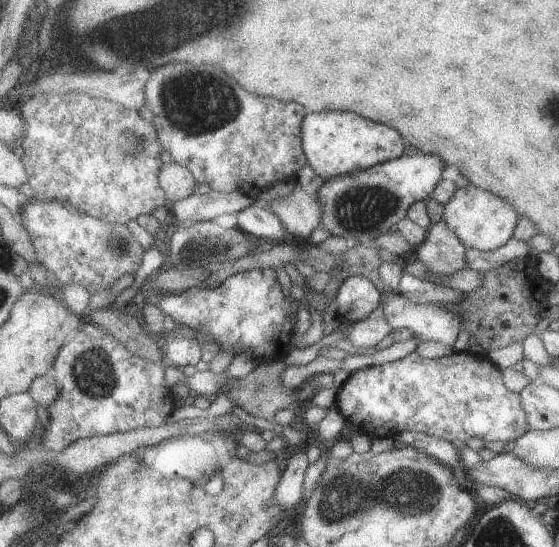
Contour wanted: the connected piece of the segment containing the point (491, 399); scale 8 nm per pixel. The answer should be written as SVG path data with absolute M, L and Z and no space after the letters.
M415 351L402 360L359 369L341 387L338 406L354 431L371 438L396 439L405 431L417 431L449 441L466 441L479 437L487 442L501 441L507 444L532 429L529 423L525 423L524 403L520 393L509 391L505 387L501 368L491 358L472 351L457 352L441 359L425 359L421 353Z

